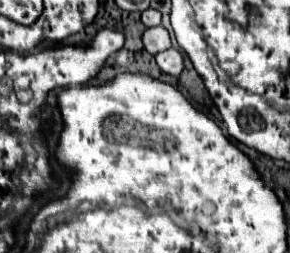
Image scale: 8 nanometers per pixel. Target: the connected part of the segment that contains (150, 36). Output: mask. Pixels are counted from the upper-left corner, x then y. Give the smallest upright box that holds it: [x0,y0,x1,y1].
[142,26,172,54]

